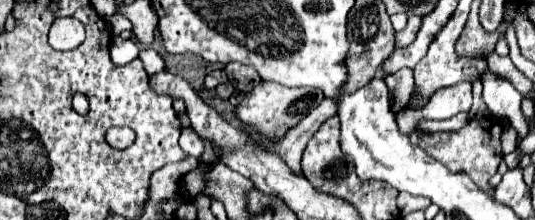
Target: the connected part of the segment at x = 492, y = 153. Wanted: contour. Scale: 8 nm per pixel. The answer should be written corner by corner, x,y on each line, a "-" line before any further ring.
490,116
490,124
488,124
488,118
482,118
482,120
470,120
466,126
462,126
460,130
454,130
454,132
432,132
432,134
428,132
428,134
422,134
418,144
434,160
442,162
452,172
468,174
486,194
492,194
494,190
488,190
488,180
496,174
496,170
502,162
500,134
502,134
502,124
496,118

